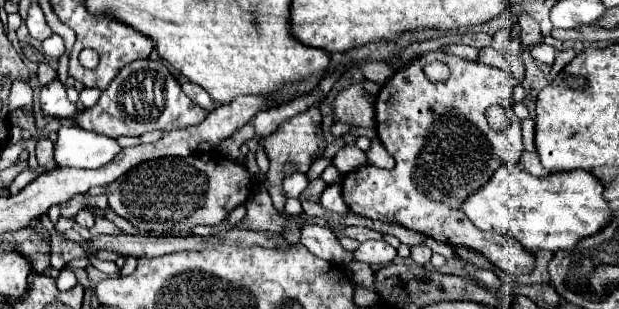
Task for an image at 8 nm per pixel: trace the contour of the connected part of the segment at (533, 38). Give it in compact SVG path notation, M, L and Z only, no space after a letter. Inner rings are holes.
M521 16L519 18L519 26L521 26L521 48L525 52L531 52L535 46L539 46L543 42L543 34L541 34L541 28L539 24L531 18L531 16Z

